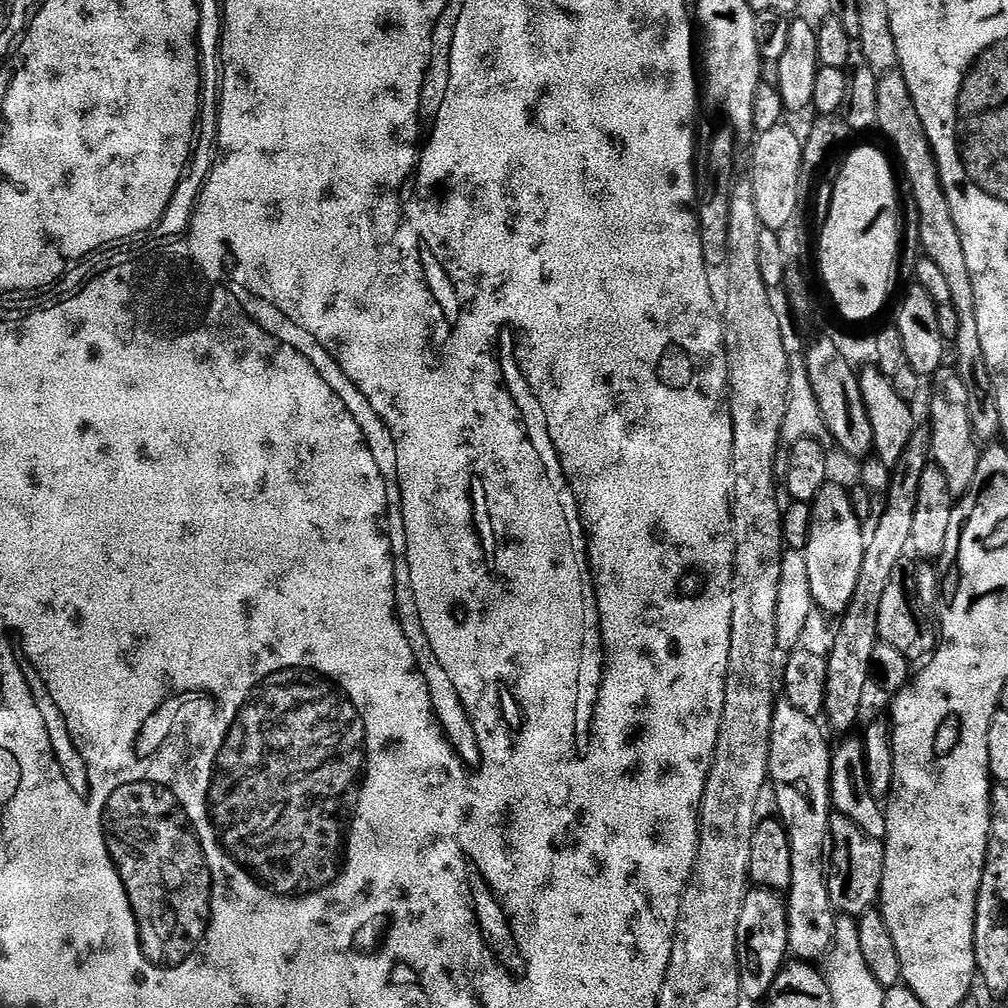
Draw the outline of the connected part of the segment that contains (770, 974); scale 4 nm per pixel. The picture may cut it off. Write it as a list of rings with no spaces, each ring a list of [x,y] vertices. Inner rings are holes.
[[[765,886],[749,887],[744,896],[742,914],[738,914],[738,970],[740,971],[740,995],[745,1001],[767,997],[772,983],[789,955],[788,909],[779,891]]]

